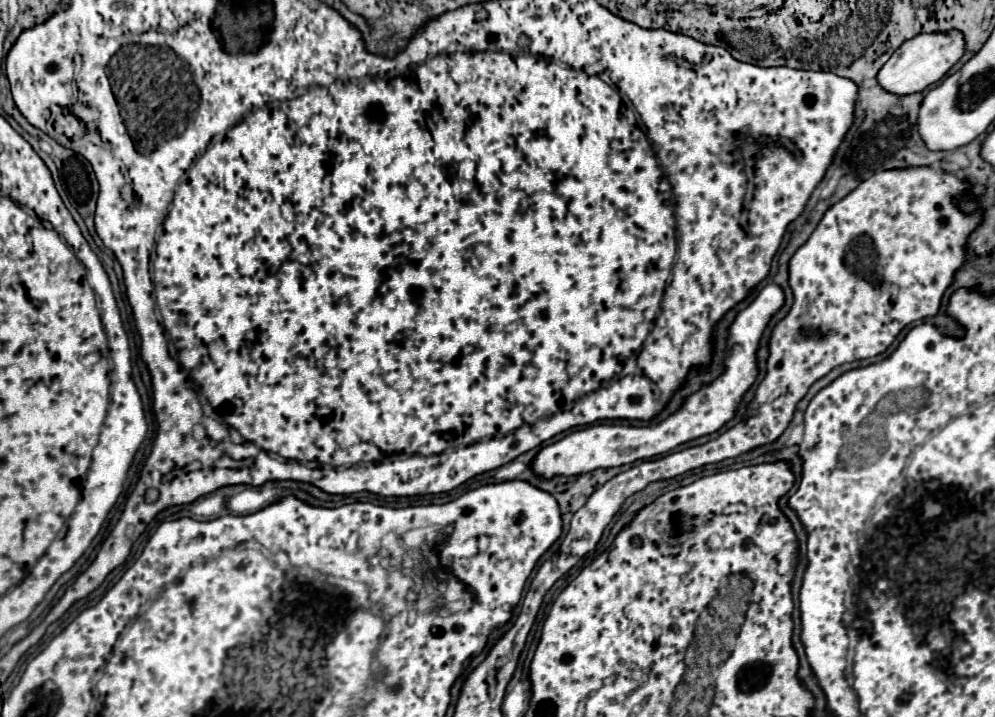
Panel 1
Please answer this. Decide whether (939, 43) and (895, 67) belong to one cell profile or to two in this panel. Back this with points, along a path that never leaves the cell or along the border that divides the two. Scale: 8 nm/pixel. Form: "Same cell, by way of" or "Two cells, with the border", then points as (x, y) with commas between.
Same cell, by way of (917, 53)

